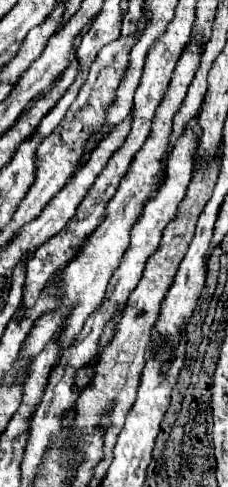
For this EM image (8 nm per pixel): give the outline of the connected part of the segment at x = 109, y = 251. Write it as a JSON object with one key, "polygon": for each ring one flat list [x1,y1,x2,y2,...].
{"polygon":[[192,38,186,46,186,50,182,52,170,88,162,100,162,104,156,110,156,118,152,122,152,132,146,140,146,146,142,146,142,150,138,152,138,156,134,158,134,164,130,166,130,172,126,174,126,180,122,180,118,192,114,194,114,200,110,200,110,204,106,206,106,218,102,220,102,224,86,238,84,250,82,254,78,254,62,272,62,308,58,308,58,312,48,312,46,316,42,316,42,320,38,320,38,324,34,324,34,332,30,332,30,340,26,340,26,348,22,348,22,360,18,360,18,366,22,366,26,360,32,360,34,356,38,356,38,352,42,352,42,348,50,342,50,338,60,332,60,346,62,352,74,342,74,336,82,330,82,324,86,322,86,318,98,308,98,304,102,304,106,286,110,276,114,274,114,268,118,268,120,258,124,256,128,242,130,242,130,230,132,226,138,222,144,204,156,194,158,190,158,176,164,174,164,162,168,148,170,148,170,134,172,134,172,120,176,116,176,112,180,110,184,98,186,98,186,90,198,70,200,64,200,56,202,56,202,48,204,40,202,38]]}

